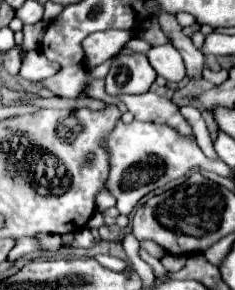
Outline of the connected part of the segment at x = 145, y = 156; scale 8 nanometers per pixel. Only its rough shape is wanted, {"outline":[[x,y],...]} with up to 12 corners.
{"outline":[[118,120],[106,134],[106,190],[138,200],[212,164],[194,136]]}

